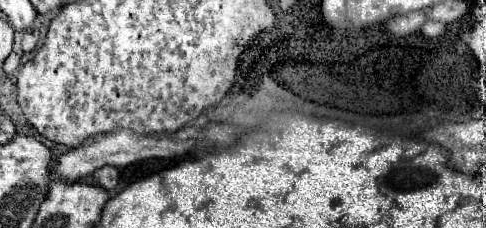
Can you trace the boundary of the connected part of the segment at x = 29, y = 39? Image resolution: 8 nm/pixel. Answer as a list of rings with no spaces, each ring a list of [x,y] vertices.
[[[31,29],[31,31],[27,31],[27,33],[23,35],[21,49],[23,49],[25,53],[31,53],[31,51],[35,51],[37,43],[39,43],[39,31],[37,31],[37,29]]]

